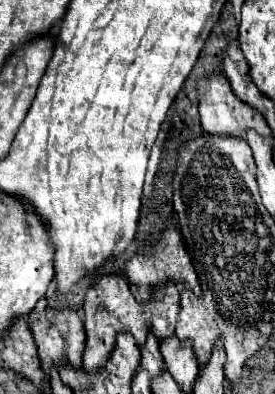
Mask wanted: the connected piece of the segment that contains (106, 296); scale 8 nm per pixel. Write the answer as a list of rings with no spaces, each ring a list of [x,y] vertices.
[[[102,276],[98,284],[88,290],[84,304],[84,328],[86,328],[86,350],[84,350],[84,368],[90,374],[98,374],[100,368],[108,362],[112,350],[116,348],[116,336],[120,332],[130,332],[136,344],[142,348],[148,334],[154,334],[158,340],[166,340],[174,334],[176,320],[180,314],[180,288],[172,282],[164,288],[158,288],[158,300],[152,304],[138,304],[130,292],[129,282],[124,276]]]

